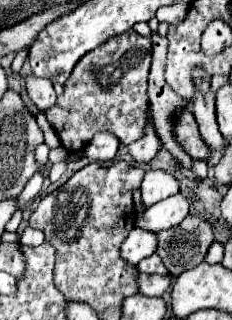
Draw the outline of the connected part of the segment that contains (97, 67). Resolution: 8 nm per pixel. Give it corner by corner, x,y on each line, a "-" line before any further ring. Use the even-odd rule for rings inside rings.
135,29
107,39
97,49
81,57
71,71
65,91
57,97
55,105
45,111
47,121
57,131
61,145
69,153
87,147
93,133
111,129
119,141
129,145
143,133
145,105
147,105
147,75
151,67
151,39
141,37

